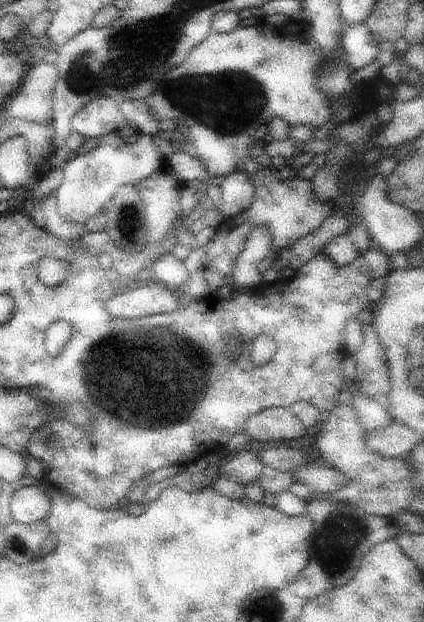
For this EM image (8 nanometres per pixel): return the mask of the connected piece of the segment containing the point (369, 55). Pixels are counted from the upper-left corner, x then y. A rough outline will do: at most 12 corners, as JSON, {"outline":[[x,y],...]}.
{"outline":[[367,24],[345,28],[351,68],[371,68],[379,44]]}

